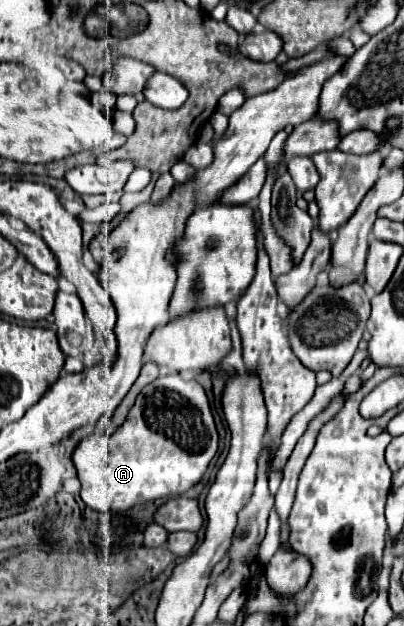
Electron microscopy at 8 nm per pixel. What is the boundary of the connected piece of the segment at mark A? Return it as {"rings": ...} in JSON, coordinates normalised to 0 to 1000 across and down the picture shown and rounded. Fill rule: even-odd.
{"rings":[[[408,599],[389,602],[339,631],[339,641],[324,650],[309,676],[280,695],[260,695],[255,688],[215,695],[186,714],[176,733],[191,749],[191,762],[200,768],[200,797],[210,800],[210,807],[240,818],[277,816],[300,823],[339,804],[418,791],[448,791],[463,781],[473,781],[502,762],[532,720],[537,720],[537,685],[502,618],[488,609],[453,605],[448,599]]]}

